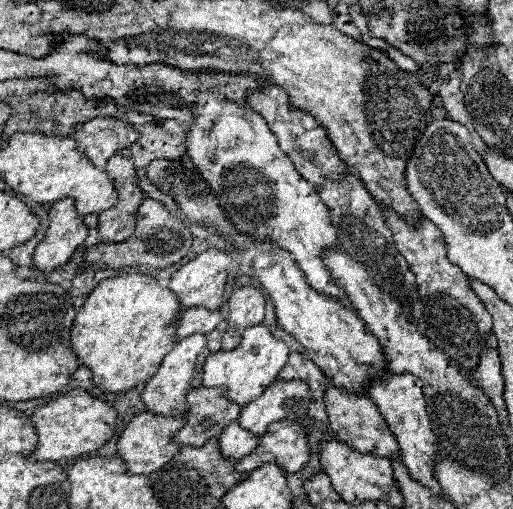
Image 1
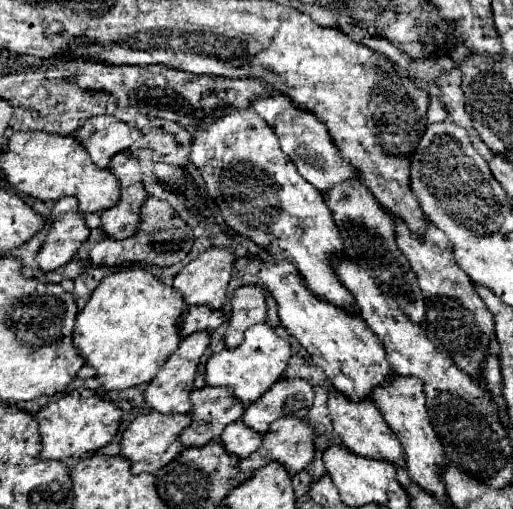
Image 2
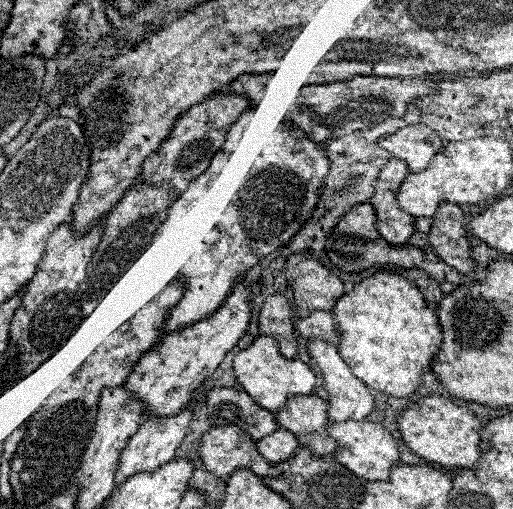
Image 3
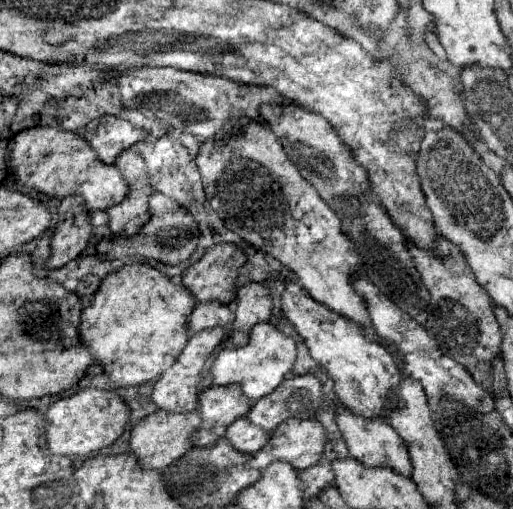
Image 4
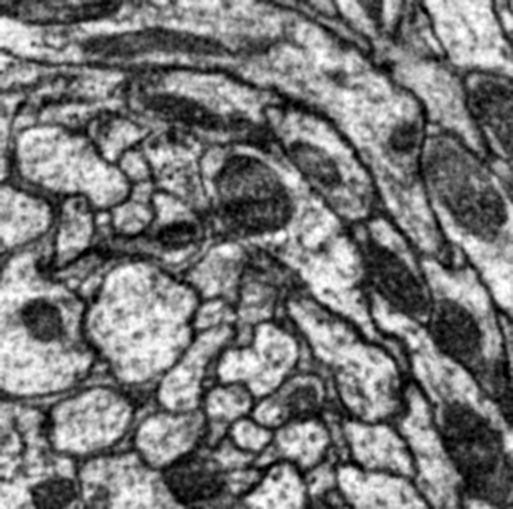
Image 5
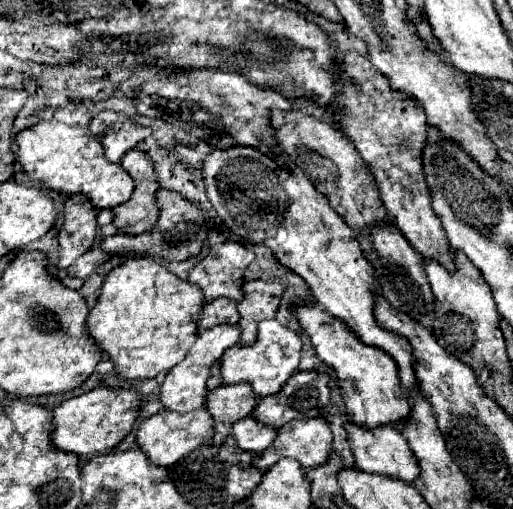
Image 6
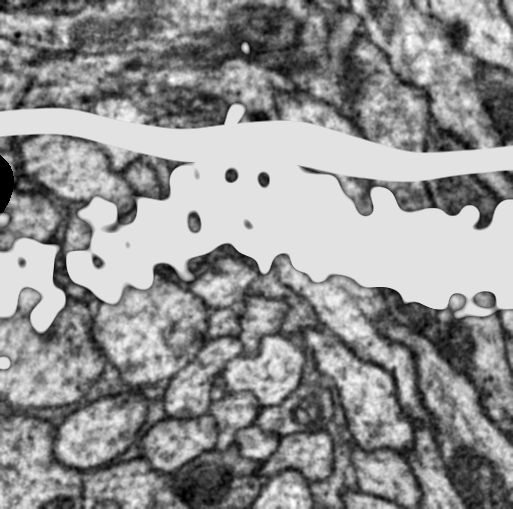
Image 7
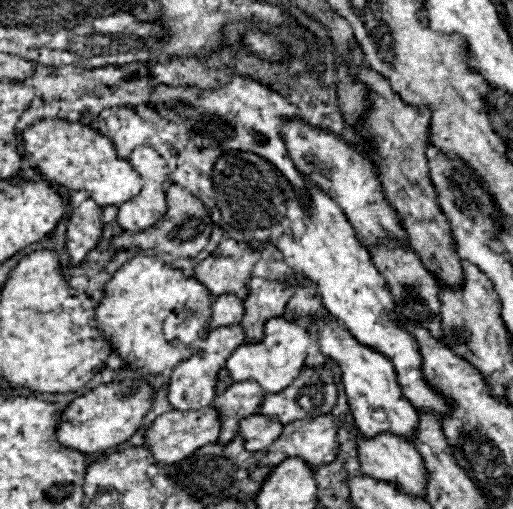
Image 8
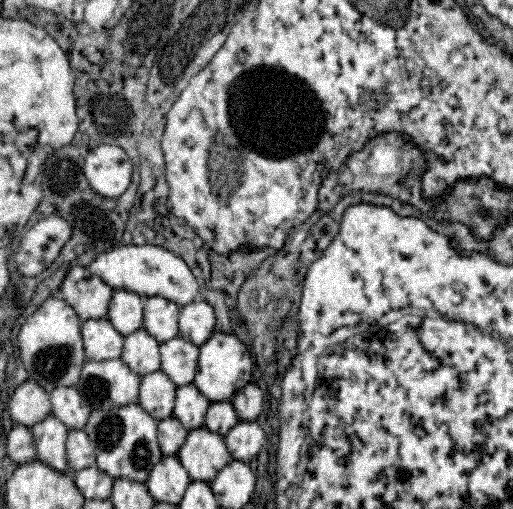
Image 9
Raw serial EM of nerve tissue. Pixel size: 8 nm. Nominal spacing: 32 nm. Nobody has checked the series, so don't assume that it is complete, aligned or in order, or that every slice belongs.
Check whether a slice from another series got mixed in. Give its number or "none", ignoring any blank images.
9

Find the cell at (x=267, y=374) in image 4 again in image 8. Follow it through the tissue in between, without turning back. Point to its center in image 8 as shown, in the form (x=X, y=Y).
(x=274, y=363)

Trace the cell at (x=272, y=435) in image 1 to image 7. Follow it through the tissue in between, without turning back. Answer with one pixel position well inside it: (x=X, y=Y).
(x=311, y=454)

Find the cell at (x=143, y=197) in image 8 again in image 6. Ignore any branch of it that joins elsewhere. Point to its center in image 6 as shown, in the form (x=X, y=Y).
(x=133, y=217)

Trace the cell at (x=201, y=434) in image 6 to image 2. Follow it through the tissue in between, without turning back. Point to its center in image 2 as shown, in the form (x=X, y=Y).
(x=151, y=441)

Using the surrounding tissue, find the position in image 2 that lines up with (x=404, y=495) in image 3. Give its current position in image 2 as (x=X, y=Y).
(x=119, y=485)

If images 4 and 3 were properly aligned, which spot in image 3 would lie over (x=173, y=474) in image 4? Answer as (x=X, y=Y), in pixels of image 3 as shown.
(x=350, y=483)

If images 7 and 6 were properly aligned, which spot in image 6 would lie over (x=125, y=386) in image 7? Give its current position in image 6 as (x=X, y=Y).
(x=125, y=376)

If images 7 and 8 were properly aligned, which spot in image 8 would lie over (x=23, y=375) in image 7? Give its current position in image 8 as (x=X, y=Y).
(x=23, y=363)

